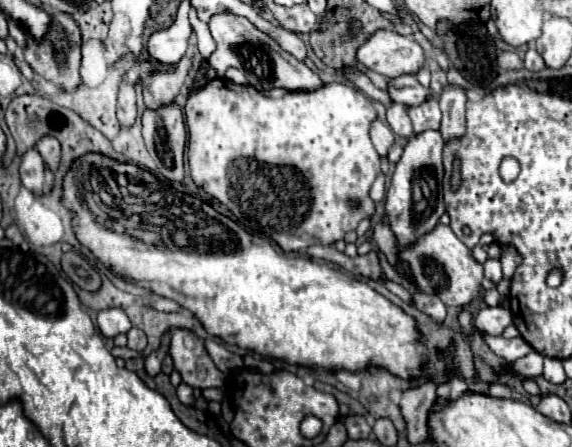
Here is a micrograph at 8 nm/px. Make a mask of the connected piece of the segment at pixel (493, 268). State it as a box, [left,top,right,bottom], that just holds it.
[483,259,503,285]

